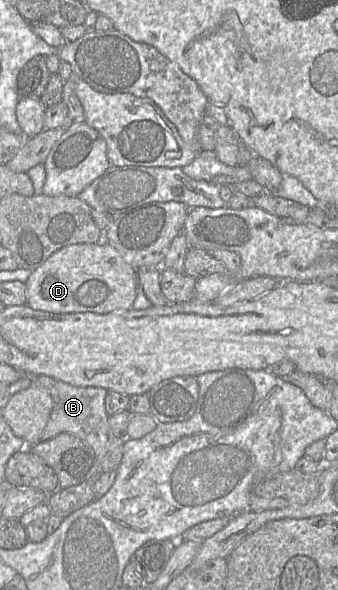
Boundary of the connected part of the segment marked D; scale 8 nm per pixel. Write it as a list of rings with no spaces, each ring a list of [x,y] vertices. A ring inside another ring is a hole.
[[[107,242],[81,243],[65,246],[34,271],[25,282],[27,303],[32,309],[52,313],[94,312],[107,314],[132,309],[139,287],[137,270],[127,263],[120,252]]]

